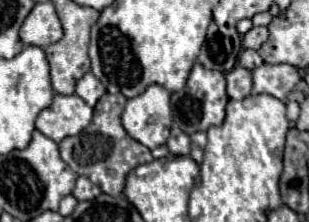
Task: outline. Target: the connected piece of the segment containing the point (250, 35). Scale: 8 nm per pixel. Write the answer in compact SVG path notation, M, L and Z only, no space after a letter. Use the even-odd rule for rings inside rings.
M253 26L253 28L243 36L243 48L253 48L253 50L257 50L267 38L269 38L269 30L267 30L265 26Z

